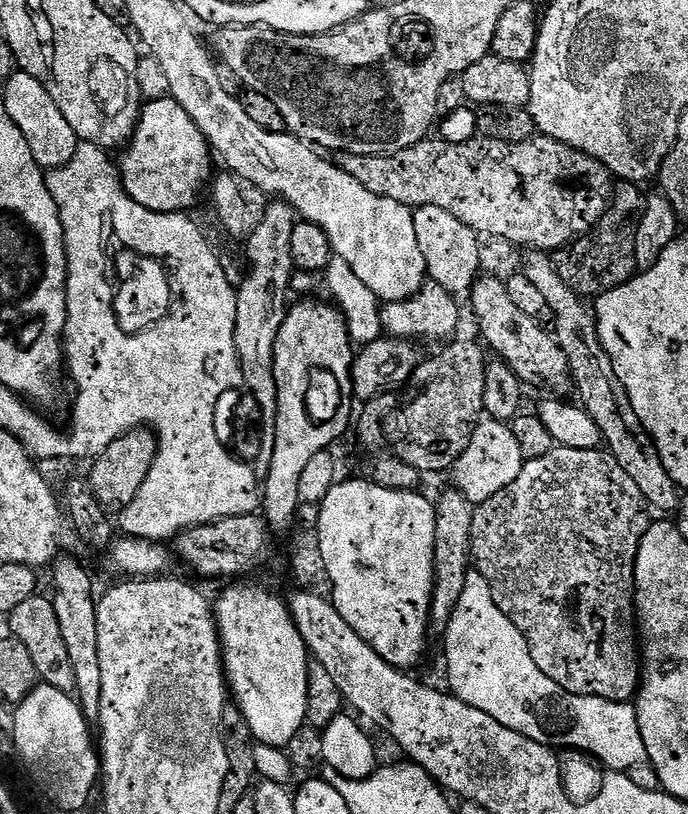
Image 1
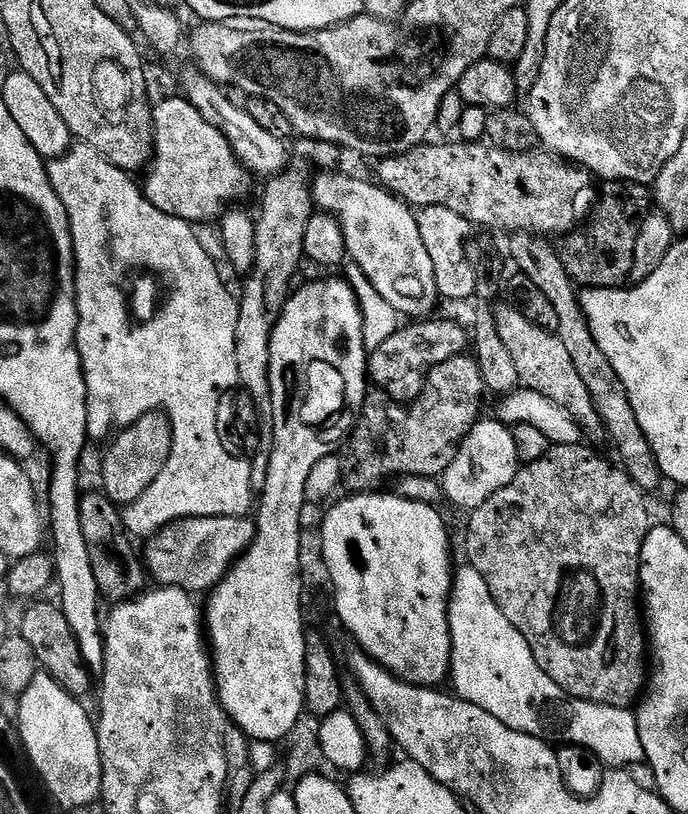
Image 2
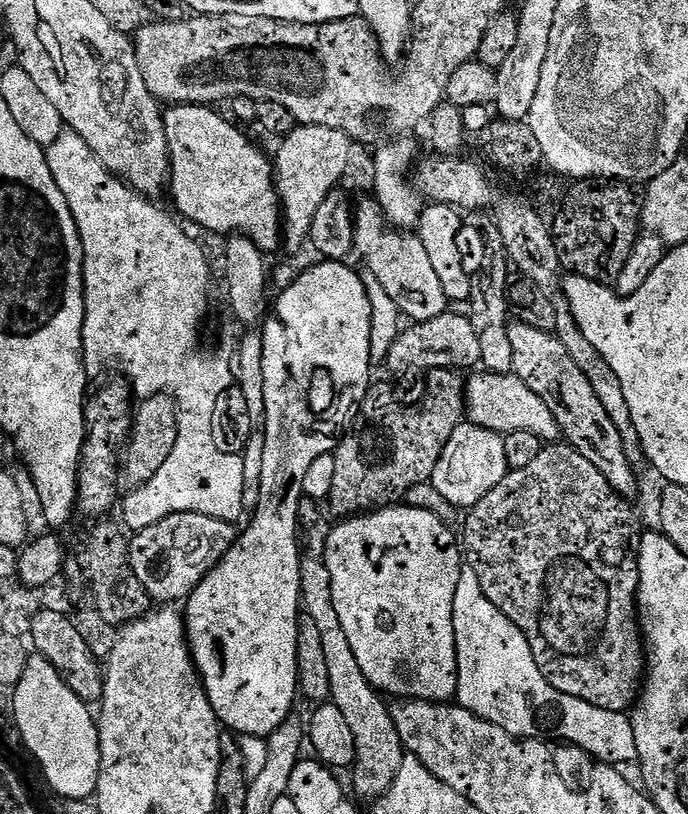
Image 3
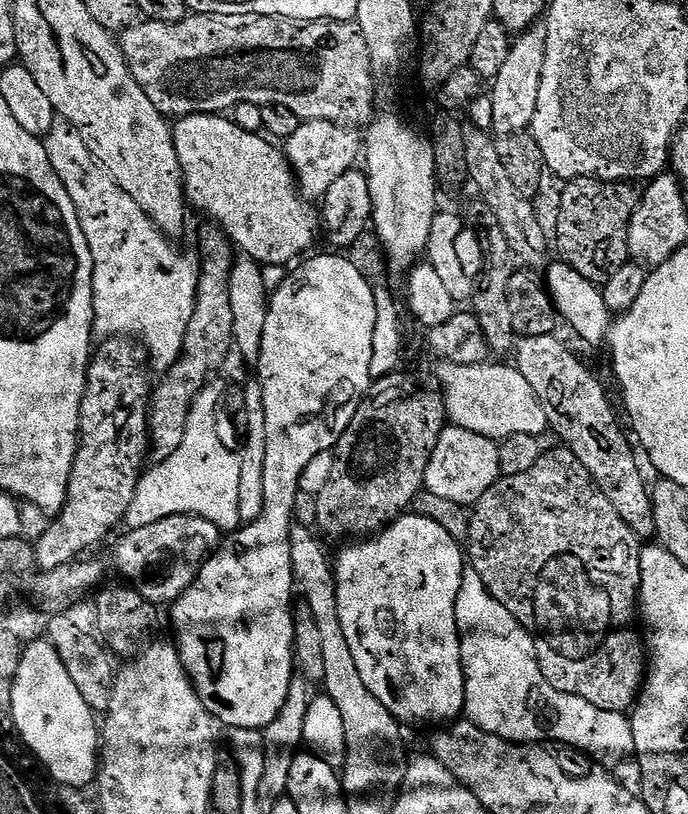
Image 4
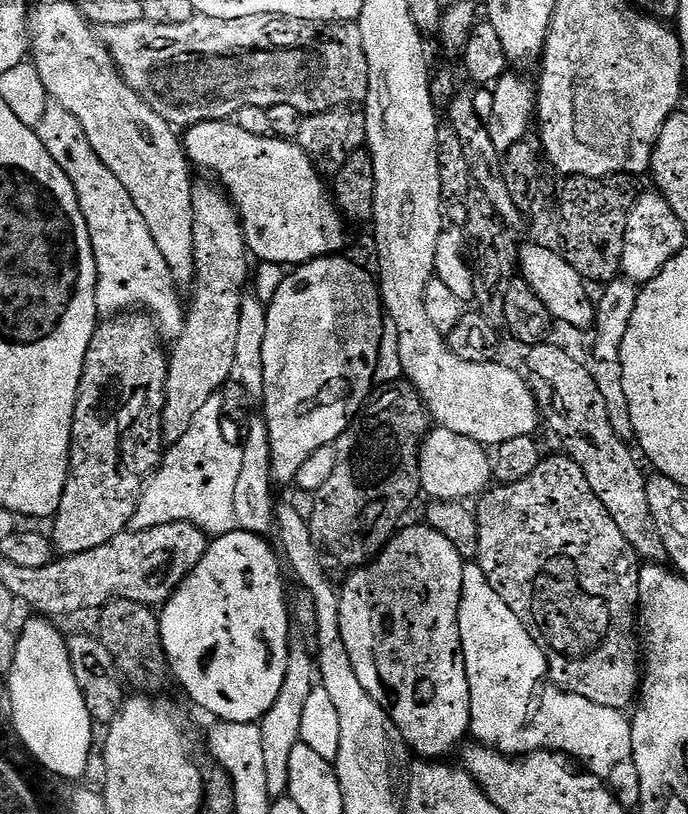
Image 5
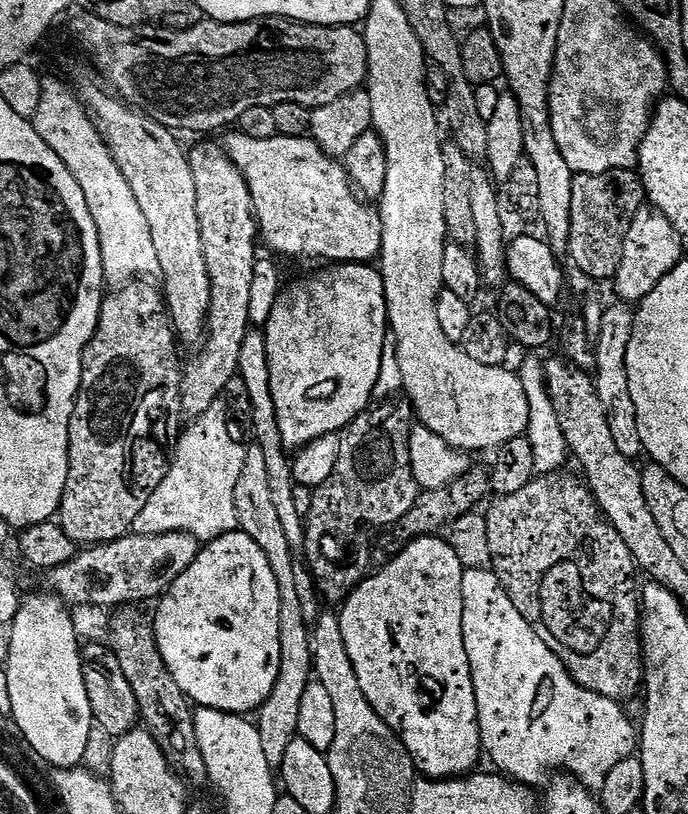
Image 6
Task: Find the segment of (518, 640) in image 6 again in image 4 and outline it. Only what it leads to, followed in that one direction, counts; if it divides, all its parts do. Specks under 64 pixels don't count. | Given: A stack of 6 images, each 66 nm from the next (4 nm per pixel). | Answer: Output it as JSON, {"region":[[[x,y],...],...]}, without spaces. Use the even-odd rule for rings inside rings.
{"region":[[[470,566],[465,567],[462,586],[458,590],[456,621],[458,622],[458,630],[460,631],[460,649],[462,650],[462,666],[464,667],[464,681],[466,682],[464,716],[471,724],[478,726],[482,730],[486,730],[490,734],[494,734],[498,738],[509,740],[512,744],[540,744],[541,742],[548,742],[544,740],[557,740],[560,744],[569,744],[570,747],[577,748],[578,751],[585,752],[588,756],[593,756],[600,763],[597,765],[600,766],[615,765],[621,760],[629,759],[635,753],[634,730],[632,729],[631,719],[625,713],[598,710],[598,706],[590,706],[590,702],[586,702],[586,698],[578,698],[565,692],[559,692],[558,690],[554,690],[554,686],[550,686],[550,682],[546,682],[546,678],[540,669],[540,663],[536,661],[536,647],[532,641],[532,636],[520,625],[518,618],[514,618],[514,614],[510,614],[510,610],[506,610],[506,606],[502,606],[502,602],[498,602],[488,593],[486,586],[482,582],[482,578]]]}

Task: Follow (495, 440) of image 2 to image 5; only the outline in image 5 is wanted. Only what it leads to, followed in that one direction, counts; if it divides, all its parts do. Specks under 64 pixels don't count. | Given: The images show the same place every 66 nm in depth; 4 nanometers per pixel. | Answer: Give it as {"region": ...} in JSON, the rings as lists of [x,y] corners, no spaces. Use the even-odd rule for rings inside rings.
{"region":[[[433,427],[420,447],[420,486],[423,495],[433,501],[468,502],[479,497],[493,483],[493,457],[485,445],[474,438],[454,434],[454,430]]]}

